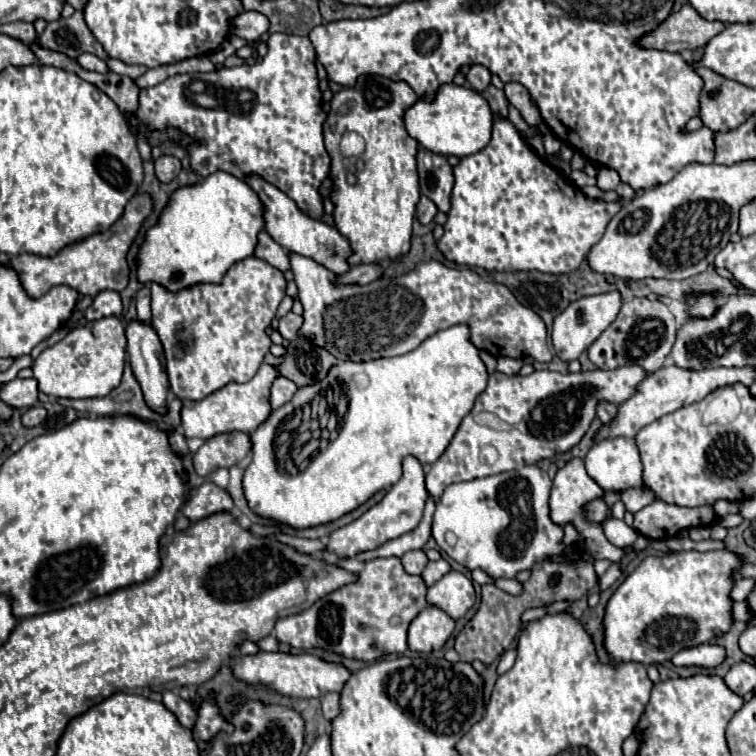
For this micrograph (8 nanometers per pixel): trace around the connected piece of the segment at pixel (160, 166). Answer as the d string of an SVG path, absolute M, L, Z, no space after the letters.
M163 155L159 159L155 159L155 175L161 183L169 183L171 179L177 177L177 173L181 171L181 161L173 155Z

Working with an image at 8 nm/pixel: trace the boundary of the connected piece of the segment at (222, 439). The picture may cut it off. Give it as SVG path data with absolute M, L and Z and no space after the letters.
M221 433L207 439L199 451L193 455L193 471L201 477L213 473L221 467L233 467L243 461L251 451L251 439L247 433Z

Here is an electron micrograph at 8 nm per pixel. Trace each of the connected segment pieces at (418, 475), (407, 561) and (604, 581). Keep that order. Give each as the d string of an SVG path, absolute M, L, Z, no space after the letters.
M409 455L403 459L401 479L387 491L387 495L377 505L373 505L367 513L363 513L359 519L355 519L353 523L349 523L329 535L329 541L325 545L327 553L333 553L337 559L349 559L363 551L373 551L379 545L387 543L389 539L397 539L403 533L413 531L417 527L417 523L421 521L427 497L429 497L429 493L425 489L423 465L415 457Z
M417 549L417 551L407 551L405 555L401 555L401 563L403 563L407 573L421 575L425 565L429 563L429 559L427 559L427 555L421 549Z
M611 563L611 567L605 571L605 575L601 575L601 589L607 589L609 585L613 585L617 579L621 577L621 563Z

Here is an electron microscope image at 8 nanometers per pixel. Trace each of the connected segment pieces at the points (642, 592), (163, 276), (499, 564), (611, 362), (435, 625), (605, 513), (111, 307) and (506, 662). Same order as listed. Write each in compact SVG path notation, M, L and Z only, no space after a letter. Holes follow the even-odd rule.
M681 551L667 553L661 557L647 557L641 565L629 575L611 599L605 605L603 615L603 645L609 653L613 667L621 663L641 663L641 665L659 665L671 661L671 657L687 647L707 643L713 635L721 635L731 627L731 599L729 591L733 587L731 573L739 565L739 557L731 551Z
M215 171L215 173L211 173L211 175L203 177L203 179L199 179L199 181L193 183L193 185L177 187L175 191L169 193L169 201L167 201L167 205L163 207L163 211L161 211L157 223L145 231L145 241L139 245L139 253L137 253L137 257L135 257L135 267L137 267L137 273L135 273L135 275L137 275L137 281L143 283L143 285L159 283L159 285L165 287L167 291L189 289L189 287L195 287L197 283L213 283L213 285L217 285L217 283L221 283L221 279L225 277L225 271L227 271L233 263L237 263L237 261L241 261L241 259L253 255L253 249L255 249L255 245L257 245L257 233L259 233L263 227L265 227L265 223L263 223L261 201L257 199L257 195L253 195L253 189L251 189L243 179L239 179L239 177L235 177L235 175L229 175L229 173L225 173L225 171Z
M523 465L507 473L489 475L473 481L451 483L449 487L445 487L443 497L437 503L435 517L433 517L433 537L437 545L451 559L461 563L469 571L483 569L491 577L513 579L519 571L531 569L533 563L539 563L539 561L557 561L557 563L577 563L577 559L593 561L591 555L581 549L575 549L575 553L565 555L567 547L563 545L563 527L557 527L557 523L549 519L549 491L551 491L551 479L537 465ZM447 531L455 533L457 537L455 545L449 545L445 541Z
M633 297L621 305L617 319L589 347L589 359L597 369L609 369L609 371L613 367L625 367L629 363L637 363L639 367L645 367L645 371L649 371L651 375L665 363L673 347L675 331L677 331L675 317L671 315L665 303L661 303L659 299L649 301L647 297Z
M427 605L409 625L407 645L415 653L429 653L441 649L451 637L455 621L439 607Z
M593 499L585 505L585 517L589 519L589 523L601 523L605 517L609 517L609 513L611 511L603 499Z
M101 291L97 293L97 297L93 299L91 307L85 311L87 321L97 321L103 317L119 317L121 315L121 297L117 291Z
M514 647L513 649L506 651L501 656L500 662L497 666L497 674L499 676L509 671L509 669L511 669L511 667L515 663L516 655L517 655L517 649L516 647Z

